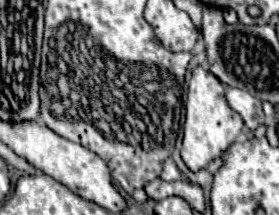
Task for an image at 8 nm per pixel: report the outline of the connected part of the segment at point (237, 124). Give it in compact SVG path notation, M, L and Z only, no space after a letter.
M196 66L192 70L192 78L188 84L188 98L186 98L186 124L184 124L184 140L182 140L182 160L190 170L206 168L206 164L226 152L230 144L242 132L242 118L236 110L232 110L226 102L226 86L206 68Z

